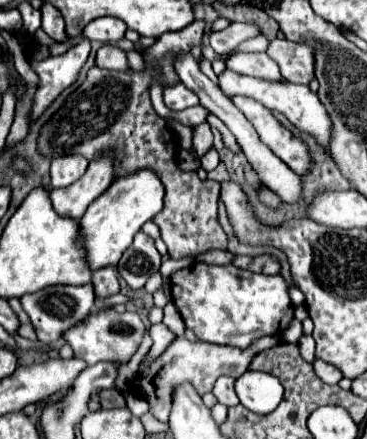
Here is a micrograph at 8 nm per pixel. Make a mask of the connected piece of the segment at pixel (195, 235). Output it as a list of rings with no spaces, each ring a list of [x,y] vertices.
[[[193,21],[183,31],[165,33],[149,47],[149,59],[159,61],[161,75],[157,75],[149,63],[143,73],[115,73],[93,67],[87,73],[85,83],[67,97],[61,111],[41,129],[39,137],[39,151],[49,157],[79,153],[87,159],[95,159],[103,149],[113,147],[119,177],[139,169],[153,169],[165,185],[165,207],[153,221],[161,227],[161,239],[165,241],[171,259],[197,257],[209,249],[227,249],[227,235],[217,221],[219,183],[211,179],[201,181],[197,173],[185,173],[177,167],[177,141],[149,101],[149,83],[153,77],[163,85],[179,81],[171,65],[171,53],[191,51],[193,45],[201,43],[203,29],[203,21]]]

